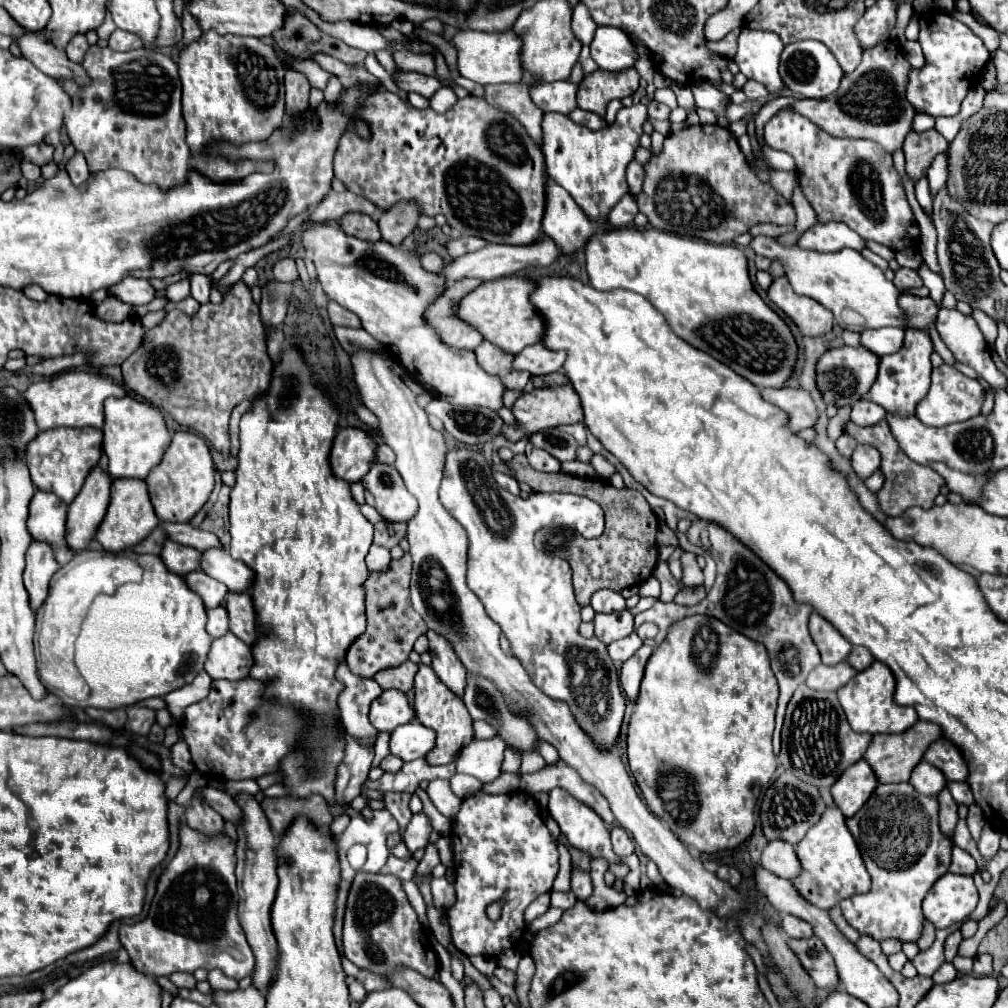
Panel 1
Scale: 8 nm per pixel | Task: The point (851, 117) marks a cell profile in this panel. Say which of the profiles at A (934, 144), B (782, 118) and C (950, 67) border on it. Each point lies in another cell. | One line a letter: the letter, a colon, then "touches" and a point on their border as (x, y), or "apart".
A: touches (905, 138)
B: touches (834, 135)
C: touches (906, 95)

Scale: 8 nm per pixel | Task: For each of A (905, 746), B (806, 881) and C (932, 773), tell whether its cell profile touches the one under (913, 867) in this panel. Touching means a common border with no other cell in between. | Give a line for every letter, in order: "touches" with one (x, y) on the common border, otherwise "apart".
A: touches (893, 783)
B: touches (862, 860)
C: touches (919, 792)

